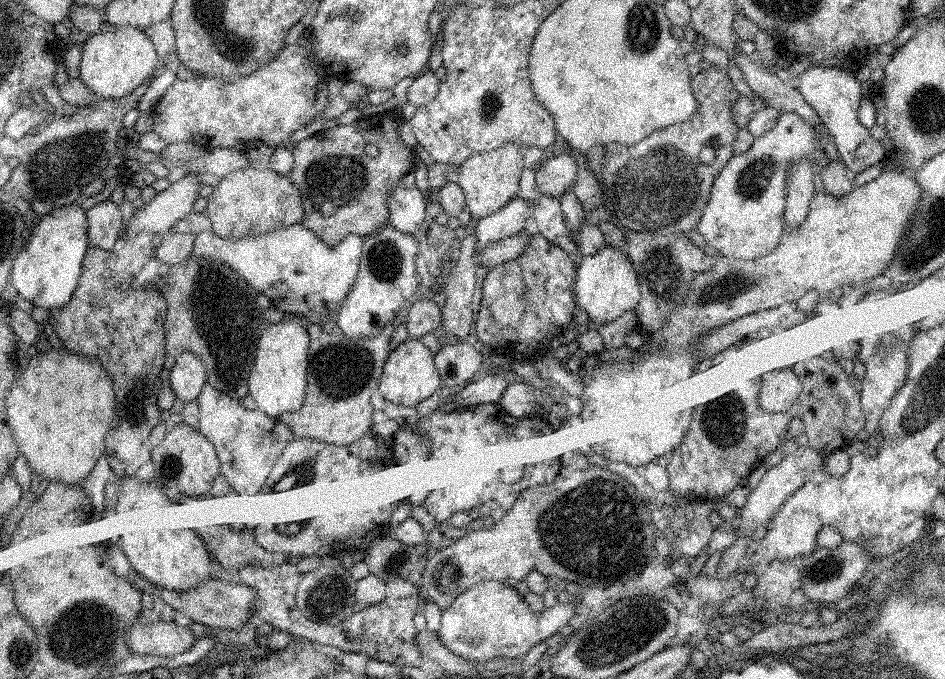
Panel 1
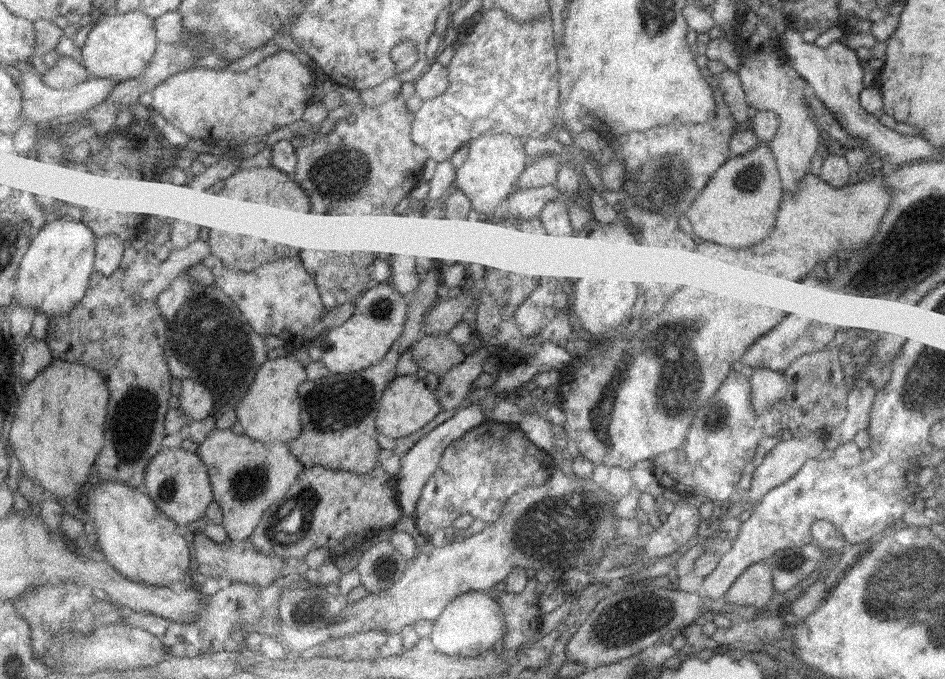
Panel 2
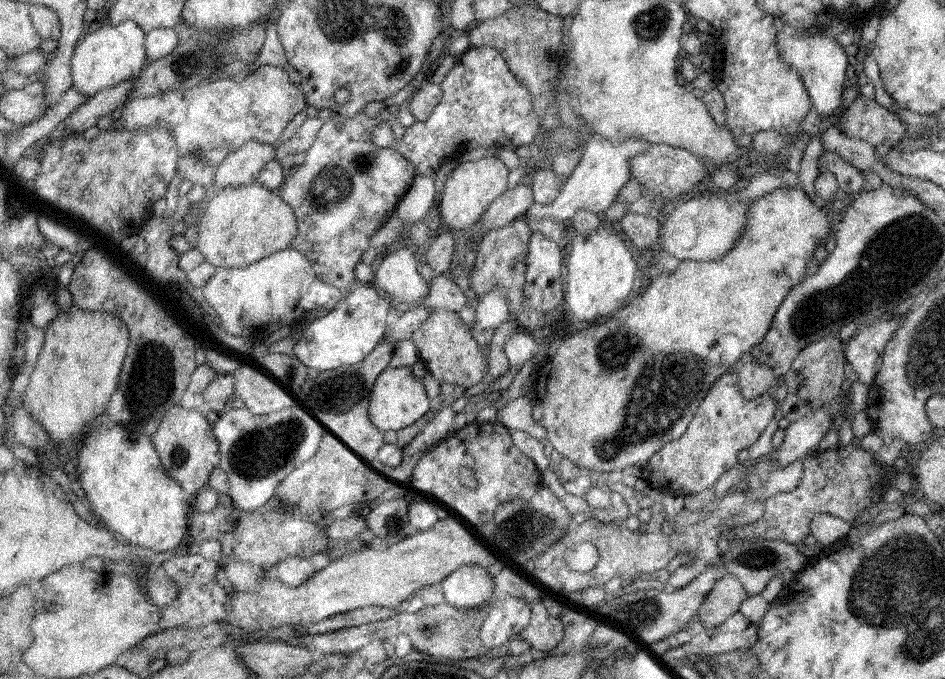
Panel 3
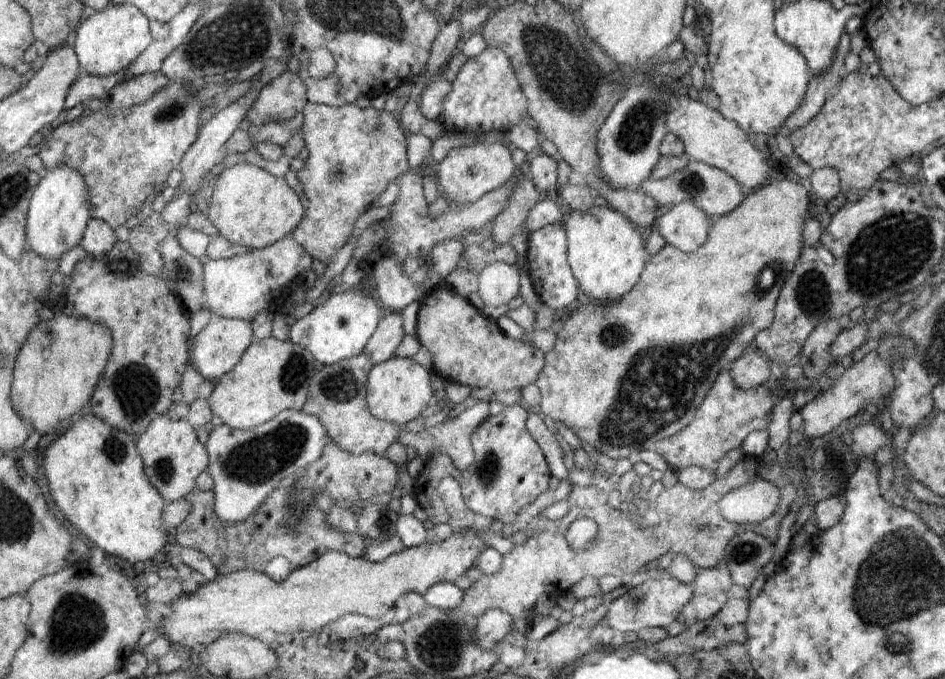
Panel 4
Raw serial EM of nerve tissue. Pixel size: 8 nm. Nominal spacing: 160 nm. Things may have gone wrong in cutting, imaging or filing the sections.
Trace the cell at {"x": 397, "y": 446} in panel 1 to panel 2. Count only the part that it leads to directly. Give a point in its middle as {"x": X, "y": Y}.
{"x": 421, "y": 463}

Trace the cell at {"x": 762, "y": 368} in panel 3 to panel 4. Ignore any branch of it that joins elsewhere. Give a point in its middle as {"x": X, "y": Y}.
{"x": 751, "y": 372}

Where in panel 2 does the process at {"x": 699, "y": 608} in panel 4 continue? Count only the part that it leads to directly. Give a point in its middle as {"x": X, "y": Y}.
{"x": 753, "y": 588}

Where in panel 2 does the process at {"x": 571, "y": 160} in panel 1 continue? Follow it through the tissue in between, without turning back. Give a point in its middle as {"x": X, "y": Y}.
{"x": 544, "y": 173}

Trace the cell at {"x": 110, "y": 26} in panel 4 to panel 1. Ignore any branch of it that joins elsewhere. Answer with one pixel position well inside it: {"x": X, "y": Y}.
{"x": 114, "y": 64}

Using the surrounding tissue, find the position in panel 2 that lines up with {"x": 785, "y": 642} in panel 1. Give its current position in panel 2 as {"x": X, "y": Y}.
{"x": 779, "y": 631}

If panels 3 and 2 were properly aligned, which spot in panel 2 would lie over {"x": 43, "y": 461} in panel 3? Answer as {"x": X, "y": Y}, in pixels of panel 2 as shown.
{"x": 31, "y": 490}

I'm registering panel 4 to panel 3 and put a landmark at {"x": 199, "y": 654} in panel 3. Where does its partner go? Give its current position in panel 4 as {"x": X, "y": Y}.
{"x": 194, "y": 660}

